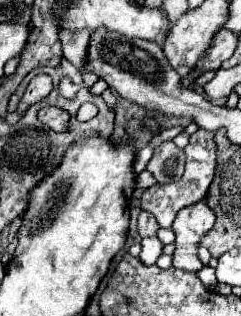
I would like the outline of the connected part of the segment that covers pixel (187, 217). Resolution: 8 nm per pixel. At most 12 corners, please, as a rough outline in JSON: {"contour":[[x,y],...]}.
{"contour":[[208,201],[176,219],[174,267],[200,271],[198,243],[216,221]]}

